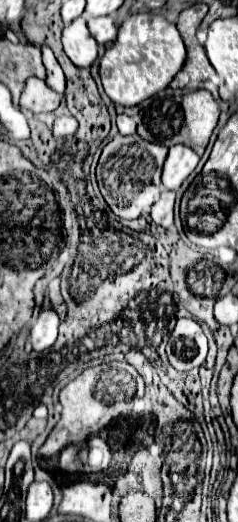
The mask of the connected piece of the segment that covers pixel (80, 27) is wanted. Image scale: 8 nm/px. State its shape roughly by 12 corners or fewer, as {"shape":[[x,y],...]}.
{"shape":[[84,17],[64,27],[62,45],[76,67],[90,69],[98,43]]}

